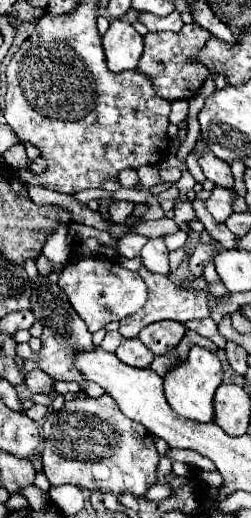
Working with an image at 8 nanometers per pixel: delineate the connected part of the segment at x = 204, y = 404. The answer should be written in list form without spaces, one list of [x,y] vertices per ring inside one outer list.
[[[195,345],[191,347],[189,357],[163,377],[163,391],[165,391],[167,403],[177,415],[199,421],[199,423],[211,423],[213,421],[213,395],[215,395],[215,389],[221,385],[221,379],[223,379],[223,367],[217,355]]]

